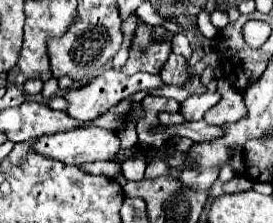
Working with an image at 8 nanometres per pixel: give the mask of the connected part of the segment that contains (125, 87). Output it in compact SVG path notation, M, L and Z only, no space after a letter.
M108 69L104 73L100 73L92 83L88 83L86 87L80 87L80 89L72 89L68 91L64 97L66 101L70 103L68 107L68 115L80 119L80 121L94 121L98 119L100 115L104 115L110 107L118 105L120 101L132 97L134 93L138 91L154 91L154 89L160 89L164 87L164 81L160 75L150 75L150 73L136 73L136 75L126 75L122 71L114 71L114 69Z

